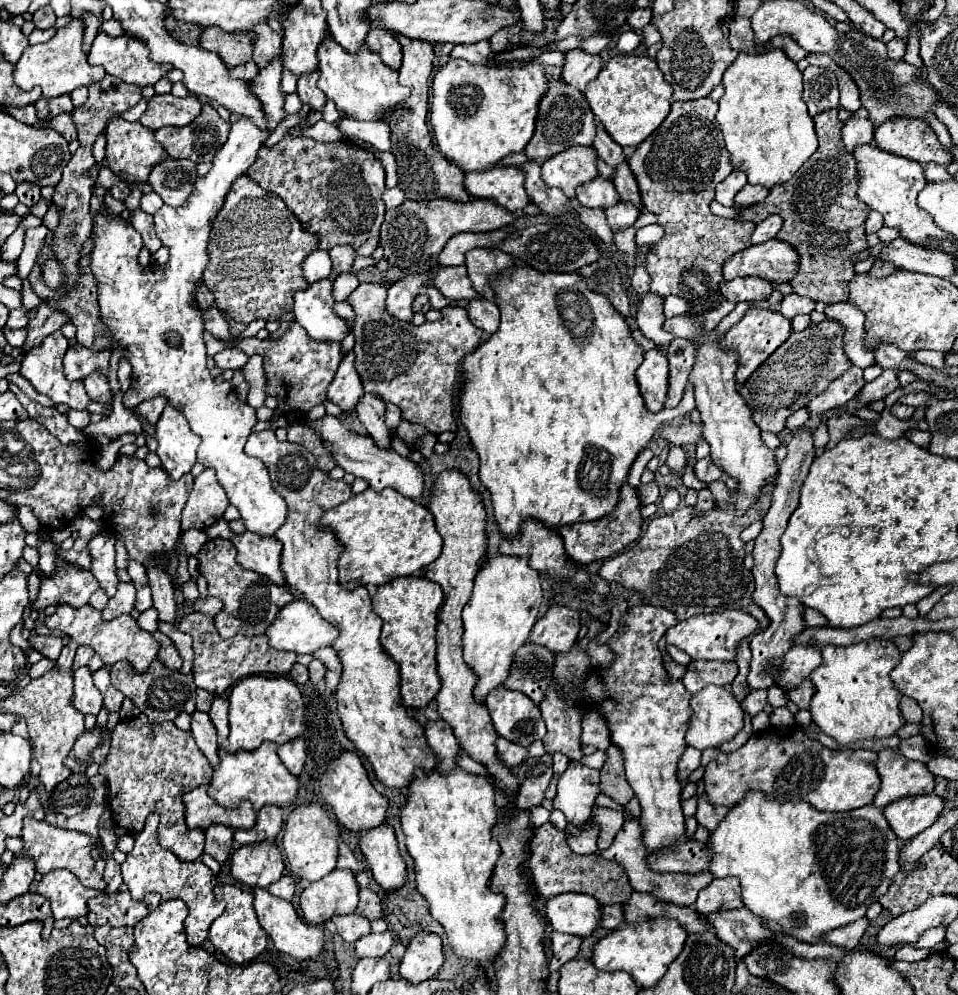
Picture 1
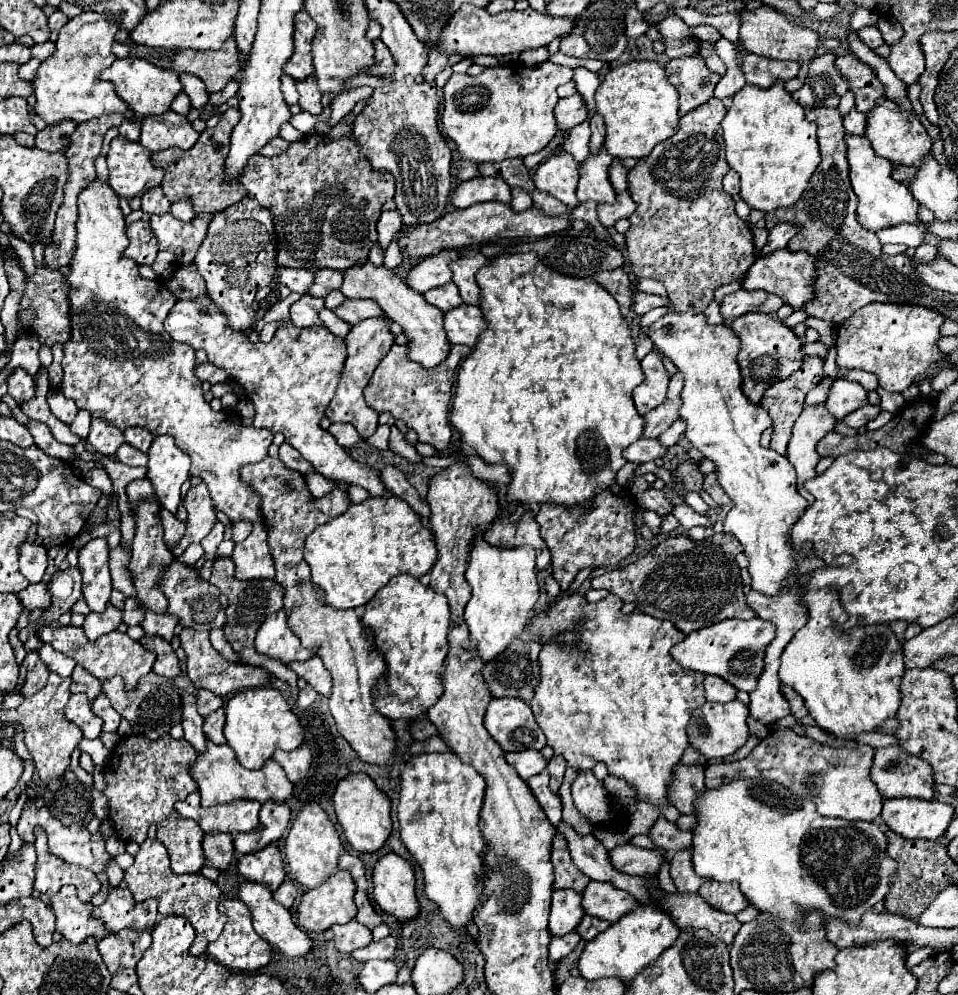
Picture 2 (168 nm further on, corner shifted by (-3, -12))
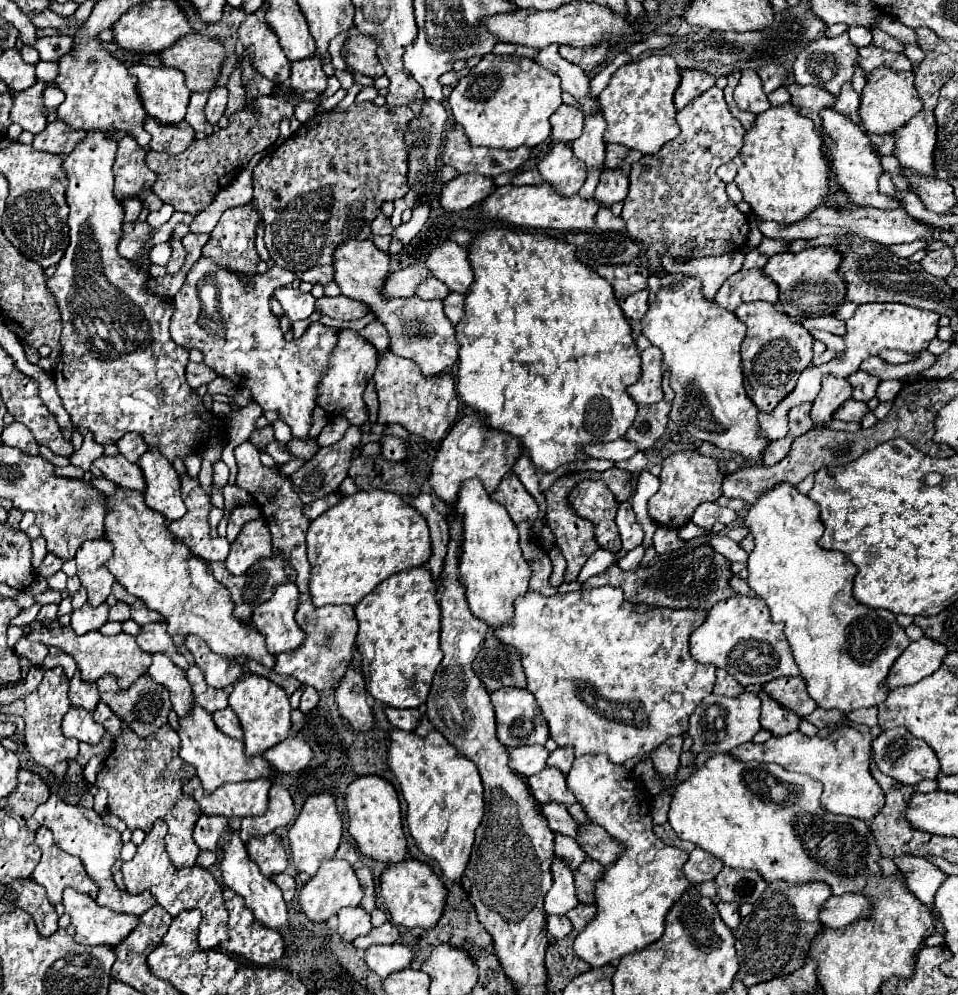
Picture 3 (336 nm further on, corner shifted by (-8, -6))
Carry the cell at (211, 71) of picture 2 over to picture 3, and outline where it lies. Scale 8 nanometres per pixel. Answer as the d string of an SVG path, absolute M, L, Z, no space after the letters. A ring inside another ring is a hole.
M189 33L177 39L169 49L163 49L159 59L165 67L179 69L191 91L211 91L221 63L225 61L225 49L215 39Z

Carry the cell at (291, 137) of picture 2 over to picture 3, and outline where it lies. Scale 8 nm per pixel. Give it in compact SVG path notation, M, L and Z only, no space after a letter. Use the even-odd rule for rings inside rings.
M265 95L265 97L257 97L257 101L251 107L233 113L229 117L231 121L229 127L215 131L203 141L193 141L191 147L187 147L179 155L147 151L145 163L157 175L153 193L163 203L173 205L175 211L183 211L191 215L201 213L205 207L209 207L213 197L221 189L225 189L247 167L247 163L257 153L263 153L269 145L275 143L275 139L279 137L279 123L281 119L287 117L293 117L293 107L289 107L281 99L273 99L271 95Z

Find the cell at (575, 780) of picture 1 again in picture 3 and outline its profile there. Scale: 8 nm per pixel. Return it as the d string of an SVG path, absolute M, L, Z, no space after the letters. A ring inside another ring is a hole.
M607 755L577 757L567 775L567 785L581 803L587 819L607 829L609 835L623 845L619 859L605 867L603 875L595 881L595 919L591 919L591 925L573 941L573 951L579 959L591 967L603 967L613 959L619 961L623 955L651 945L663 935L667 911L691 885L683 875L687 853L657 839L647 797L651 793L629 769L613 765Z

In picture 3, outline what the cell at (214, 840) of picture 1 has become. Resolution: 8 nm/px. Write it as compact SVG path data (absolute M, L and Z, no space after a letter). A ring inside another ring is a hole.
M201 815L197 819L193 839L199 845L201 851L217 851L217 841L219 837L229 829L229 819L227 817L211 817L211 815Z

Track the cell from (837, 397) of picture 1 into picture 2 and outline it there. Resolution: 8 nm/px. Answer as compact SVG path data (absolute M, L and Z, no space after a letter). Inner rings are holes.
M836 379L828 391L826 399L826 409L840 421L848 413L868 405L866 389L858 381L848 381L848 379Z

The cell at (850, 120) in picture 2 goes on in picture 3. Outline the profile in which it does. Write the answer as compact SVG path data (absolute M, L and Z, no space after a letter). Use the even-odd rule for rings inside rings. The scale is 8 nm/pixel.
M845 83L841 87L841 93L837 95L833 109L839 111L839 113L843 113L843 115L851 115L851 113L859 111L859 93L853 91L851 83Z

